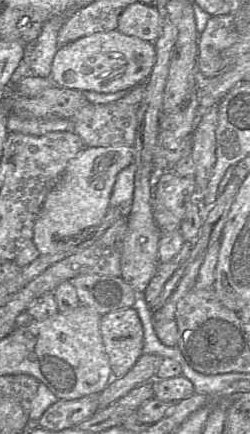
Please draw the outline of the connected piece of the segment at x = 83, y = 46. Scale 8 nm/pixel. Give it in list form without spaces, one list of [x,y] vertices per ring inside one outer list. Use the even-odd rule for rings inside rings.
[[[118,29],[96,32],[61,45],[52,60],[50,79],[60,87],[115,93],[144,84],[155,63],[154,42],[128,36]]]

